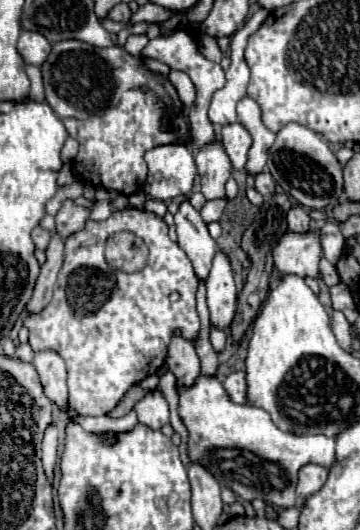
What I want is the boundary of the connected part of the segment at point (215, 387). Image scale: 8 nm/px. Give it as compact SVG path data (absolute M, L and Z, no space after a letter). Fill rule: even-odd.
M198 377L190 387L176 387L178 415L188 429L188 459L210 471L218 483L230 487L246 501L256 497L276 507L296 505L296 475L306 463L330 467L336 441L324 435L298 437L280 431L264 409L236 405L216 377Z

